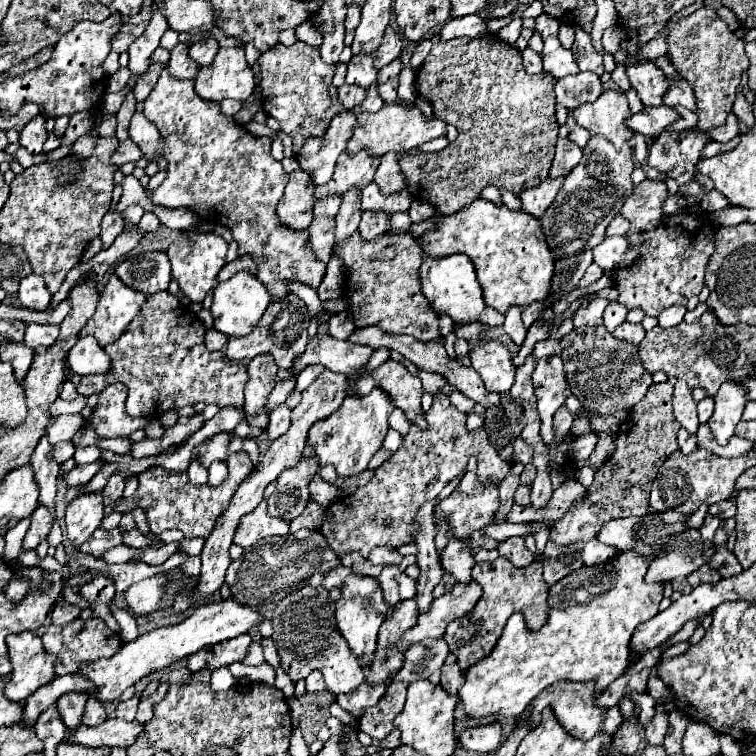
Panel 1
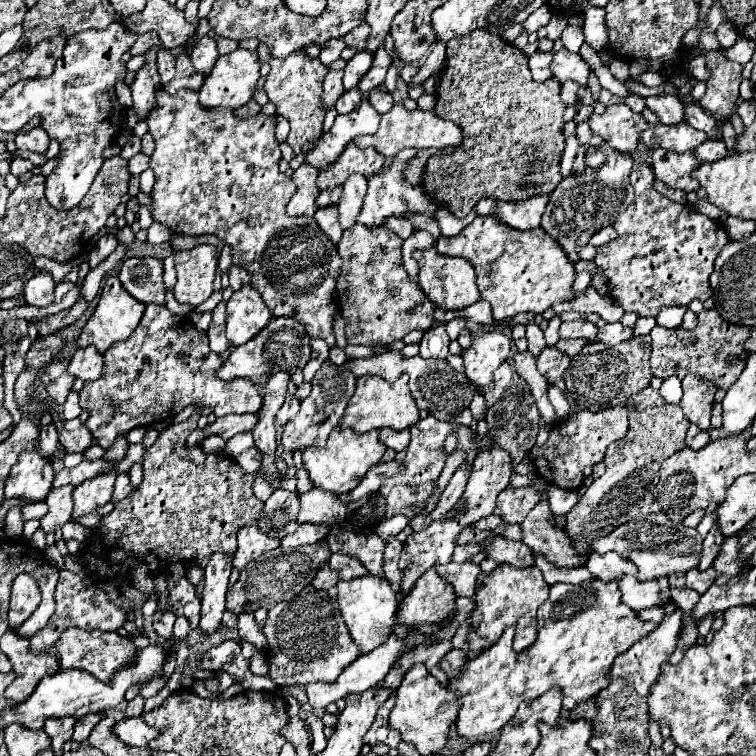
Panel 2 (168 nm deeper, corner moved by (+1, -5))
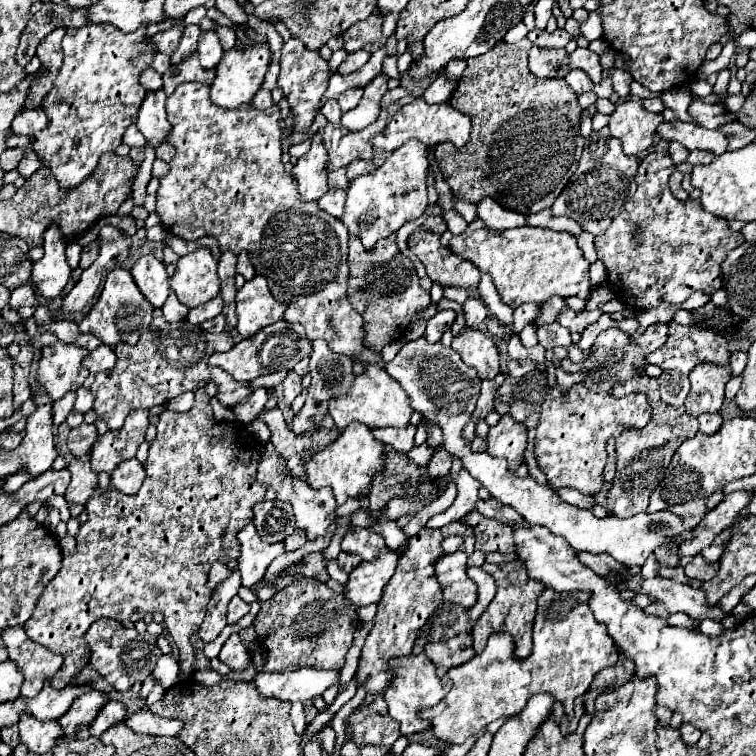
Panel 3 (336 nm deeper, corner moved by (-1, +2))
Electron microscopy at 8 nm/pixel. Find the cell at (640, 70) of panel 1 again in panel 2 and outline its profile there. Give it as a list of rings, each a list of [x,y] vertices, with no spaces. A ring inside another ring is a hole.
[[[646,97],[646,105],[660,117],[662,125],[676,125],[680,121],[686,121],[686,107],[678,97]]]

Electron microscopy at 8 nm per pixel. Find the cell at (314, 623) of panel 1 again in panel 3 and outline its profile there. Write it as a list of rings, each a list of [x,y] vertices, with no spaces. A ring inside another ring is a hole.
[[[300,578],[286,590],[262,602],[254,628],[260,644],[264,644],[268,652],[266,672],[288,672],[304,666],[328,670],[344,666],[344,656],[358,628],[358,616],[354,606],[346,606],[342,594],[332,592],[314,578]]]

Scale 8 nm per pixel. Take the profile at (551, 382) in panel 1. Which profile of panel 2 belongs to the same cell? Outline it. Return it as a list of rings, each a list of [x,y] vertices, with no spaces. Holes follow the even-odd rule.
[[[544,347],[538,355],[538,371],[548,379],[548,383],[554,383],[556,379],[562,379],[570,365],[570,357],[566,353],[560,353],[556,347]]]

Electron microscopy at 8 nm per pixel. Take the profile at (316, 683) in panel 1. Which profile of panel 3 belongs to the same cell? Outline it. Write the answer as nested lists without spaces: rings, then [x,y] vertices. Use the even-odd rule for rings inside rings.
[[[298,668],[294,672],[270,672],[270,696],[290,702],[306,702],[322,696],[330,686],[338,684],[340,670],[316,670],[316,668]]]

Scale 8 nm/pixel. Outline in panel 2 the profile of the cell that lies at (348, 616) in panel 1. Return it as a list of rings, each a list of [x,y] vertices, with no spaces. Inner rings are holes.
[[[364,575],[352,581],[340,581],[336,587],[338,587],[338,607],[350,631],[350,637],[356,641],[362,653],[370,653],[388,639],[390,629],[396,621],[396,613],[398,613],[398,601],[394,597],[396,589],[388,585],[386,577],[378,577],[378,575]]]

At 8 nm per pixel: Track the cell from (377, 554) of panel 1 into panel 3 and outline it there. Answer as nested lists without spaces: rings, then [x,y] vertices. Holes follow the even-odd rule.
[[[352,528],[342,540],[344,552],[358,554],[366,562],[374,562],[384,548],[384,538],[374,528]]]

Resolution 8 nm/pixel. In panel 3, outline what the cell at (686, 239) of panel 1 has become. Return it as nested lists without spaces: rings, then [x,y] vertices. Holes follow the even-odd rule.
[[[652,152],[646,158],[642,158],[636,172],[638,190],[634,194],[634,200],[622,214],[618,214],[612,220],[610,228],[604,234],[594,238],[598,258],[604,262],[608,270],[608,282],[612,292],[622,304],[636,310],[656,308],[662,302],[682,304],[696,290],[702,290],[708,296],[714,294],[722,286],[720,264],[724,262],[730,250],[734,250],[744,242],[744,236],[740,232],[732,232],[724,218],[716,218],[714,214],[708,214],[694,200],[686,200],[686,202],[676,200],[668,188],[668,176],[672,172],[674,166],[666,152]]]

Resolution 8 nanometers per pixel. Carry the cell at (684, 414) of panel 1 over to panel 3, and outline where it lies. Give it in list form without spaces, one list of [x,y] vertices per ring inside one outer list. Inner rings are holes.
[[[698,364],[690,372],[690,394],[684,402],[686,412],[690,416],[700,416],[704,412],[718,412],[724,400],[724,386],[732,378],[730,366],[714,366],[714,364]]]

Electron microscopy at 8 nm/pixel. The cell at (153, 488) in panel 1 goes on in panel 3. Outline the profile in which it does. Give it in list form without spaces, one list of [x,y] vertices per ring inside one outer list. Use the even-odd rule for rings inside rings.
[[[196,390],[196,402],[192,406],[190,412],[172,412],[172,410],[164,410],[160,414],[160,422],[158,422],[158,434],[156,438],[150,442],[150,452],[148,452],[148,460],[144,462],[144,468],[146,468],[146,478],[144,478],[144,484],[140,488],[138,494],[134,496],[124,496],[120,492],[116,492],[114,488],[110,488],[104,496],[104,492],[96,490],[94,496],[90,498],[90,502],[86,504],[86,512],[88,512],[88,520],[84,522],[84,526],[80,528],[78,536],[76,536],[76,554],[70,554],[62,560],[62,568],[58,572],[58,576],[54,576],[54,580],[50,580],[50,584],[44,588],[44,592],[40,594],[38,602],[36,602],[36,608],[30,616],[30,620],[24,622],[24,630],[26,634],[40,646],[48,648],[50,652],[58,652],[62,658],[64,658],[64,664],[60,668],[58,674],[54,674],[54,678],[50,682],[54,682],[54,686],[66,686],[66,682],[70,682],[70,678],[86,664],[86,658],[88,658],[88,646],[86,642],[82,642],[82,636],[86,634],[86,630],[90,628],[92,622],[96,622],[98,618],[112,618],[112,620],[118,620],[118,622],[124,622],[124,620],[142,620],[142,616],[146,612],[162,612],[164,614],[164,626],[166,626],[166,632],[168,636],[176,642],[178,646],[178,662],[180,662],[180,672],[186,676],[186,678],[192,678],[194,674],[194,650],[192,650],[192,644],[190,644],[190,638],[202,624],[204,620],[204,612],[206,612],[206,604],[210,600],[210,594],[212,590],[206,588],[206,580],[208,580],[208,570],[210,570],[210,564],[214,560],[220,560],[224,562],[226,558],[230,560],[236,560],[240,556],[240,542],[236,538],[238,530],[242,530],[242,526],[246,526],[246,522],[252,520],[252,508],[254,504],[265,501],[266,486],[258,484],[254,474],[256,474],[256,466],[258,466],[258,458],[260,458],[260,452],[262,450],[262,444],[252,438],[246,428],[242,426],[234,426],[234,422],[216,422],[214,416],[212,416],[212,406],[210,406],[210,396],[204,392],[204,390]]]

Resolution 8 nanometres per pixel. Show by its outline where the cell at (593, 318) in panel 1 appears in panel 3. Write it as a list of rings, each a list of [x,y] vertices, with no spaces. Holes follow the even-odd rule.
[[[566,308],[564,312],[558,314],[558,324],[562,324],[564,328],[568,328],[570,332],[582,332],[588,324],[596,322],[600,316],[602,316],[602,310],[598,310],[598,308],[592,310],[592,312],[588,312],[588,310],[574,312],[574,310]]]

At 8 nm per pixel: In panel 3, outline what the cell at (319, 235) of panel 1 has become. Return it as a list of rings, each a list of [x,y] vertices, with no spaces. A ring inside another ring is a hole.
[[[332,188],[332,190],[328,190],[328,192],[318,200],[318,206],[320,206],[324,212],[332,214],[334,218],[342,218],[342,214],[344,214],[344,202],[346,202],[346,192],[340,190],[340,188]]]

